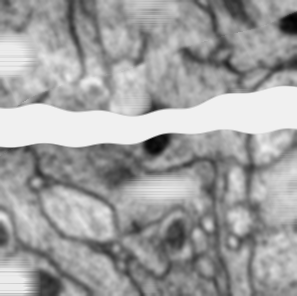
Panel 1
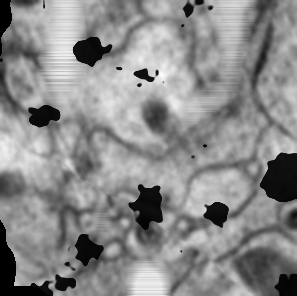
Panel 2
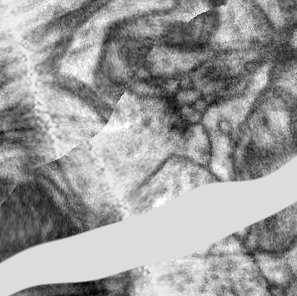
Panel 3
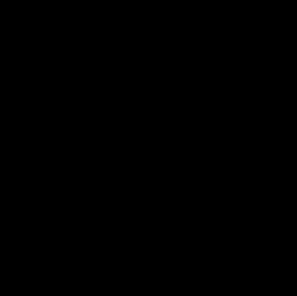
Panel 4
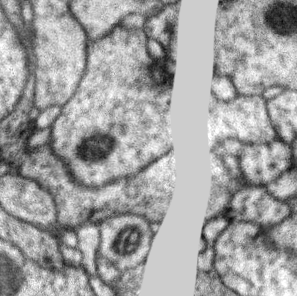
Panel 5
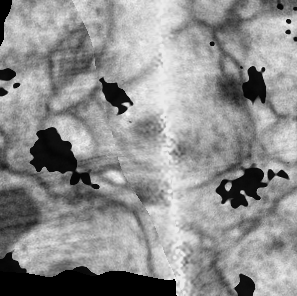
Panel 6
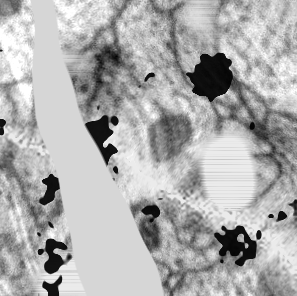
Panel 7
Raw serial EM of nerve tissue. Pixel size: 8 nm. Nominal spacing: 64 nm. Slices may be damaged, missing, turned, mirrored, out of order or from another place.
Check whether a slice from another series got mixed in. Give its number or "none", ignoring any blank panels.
3

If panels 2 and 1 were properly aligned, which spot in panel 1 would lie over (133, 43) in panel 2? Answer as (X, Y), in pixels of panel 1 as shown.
(207, 28)

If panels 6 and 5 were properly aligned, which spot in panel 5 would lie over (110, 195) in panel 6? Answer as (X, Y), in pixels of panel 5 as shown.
(65, 259)

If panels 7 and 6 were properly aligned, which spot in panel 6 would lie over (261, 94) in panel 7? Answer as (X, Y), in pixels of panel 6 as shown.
(56, 36)

